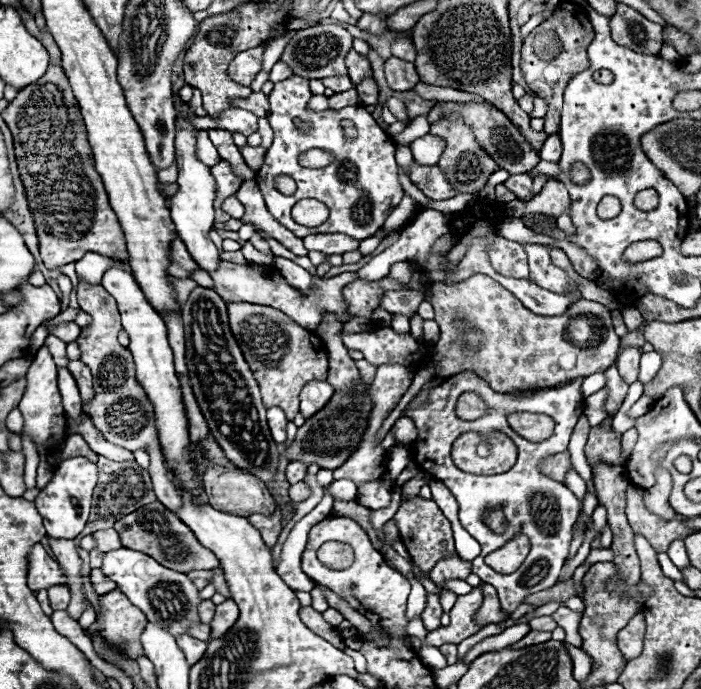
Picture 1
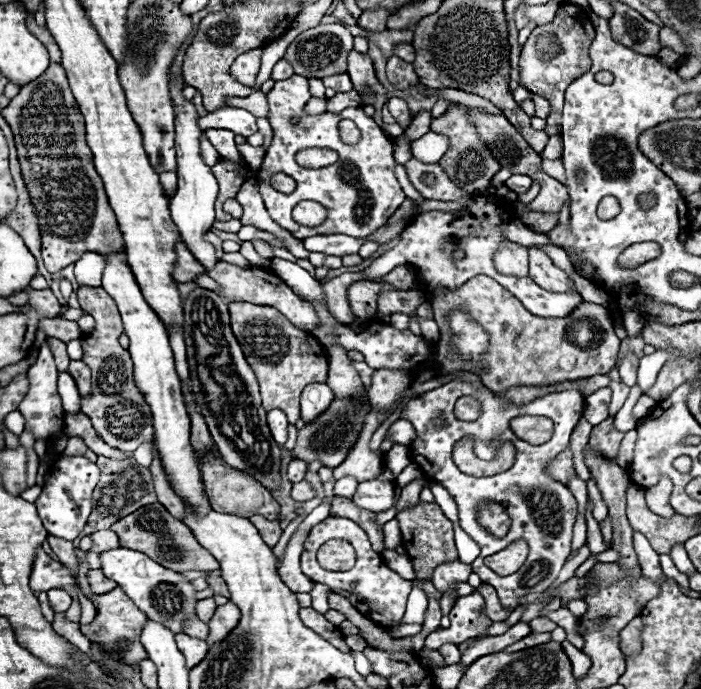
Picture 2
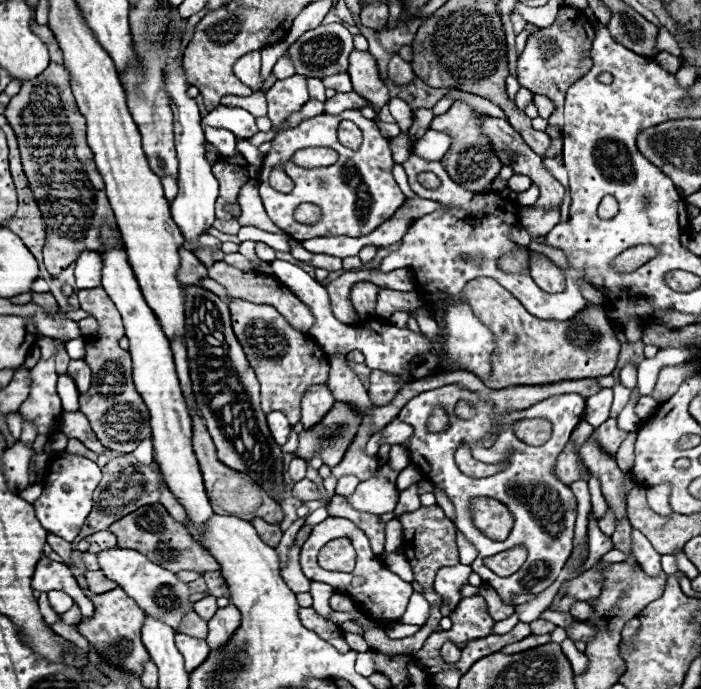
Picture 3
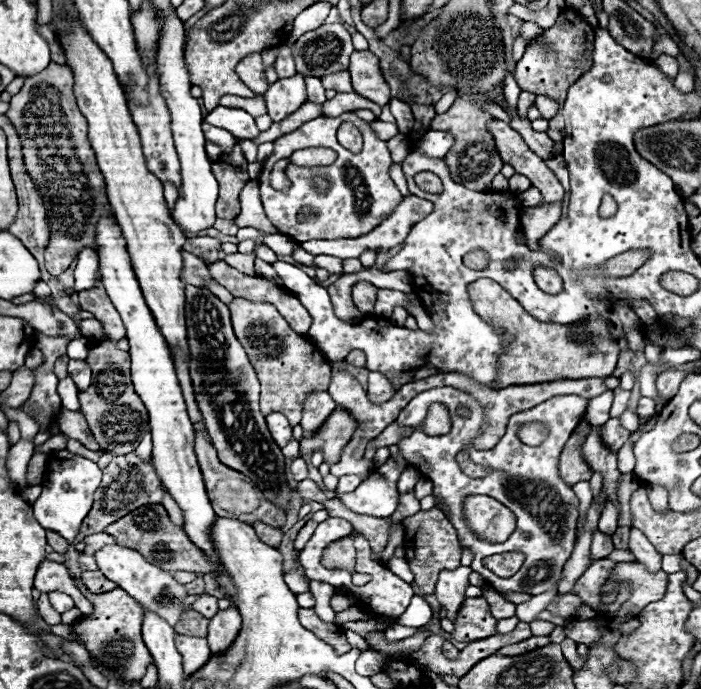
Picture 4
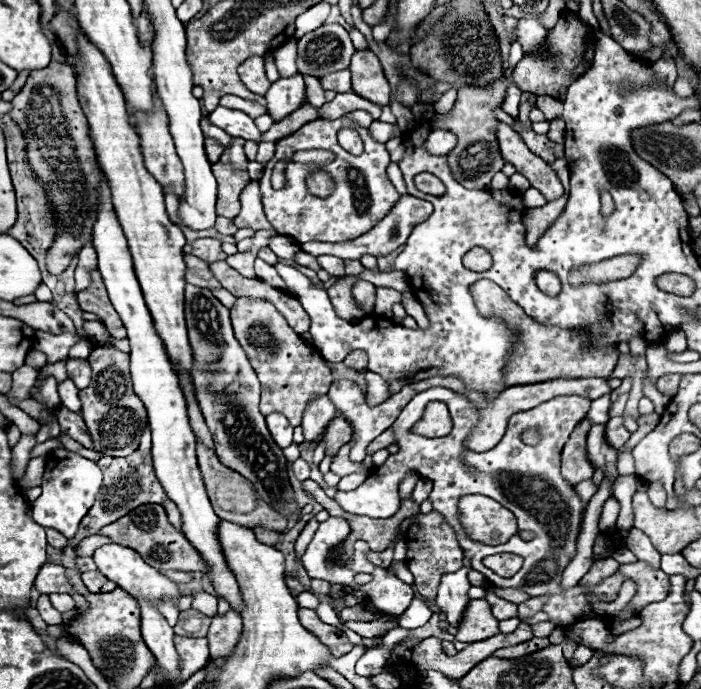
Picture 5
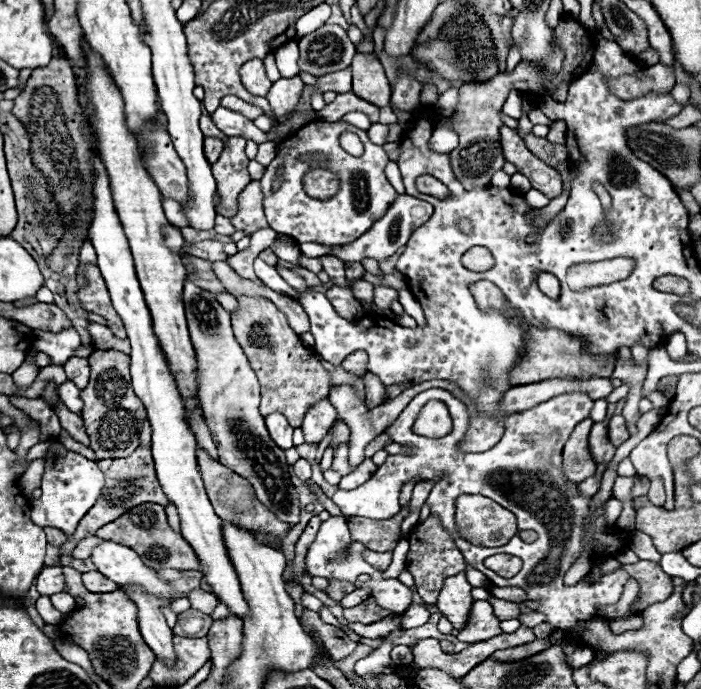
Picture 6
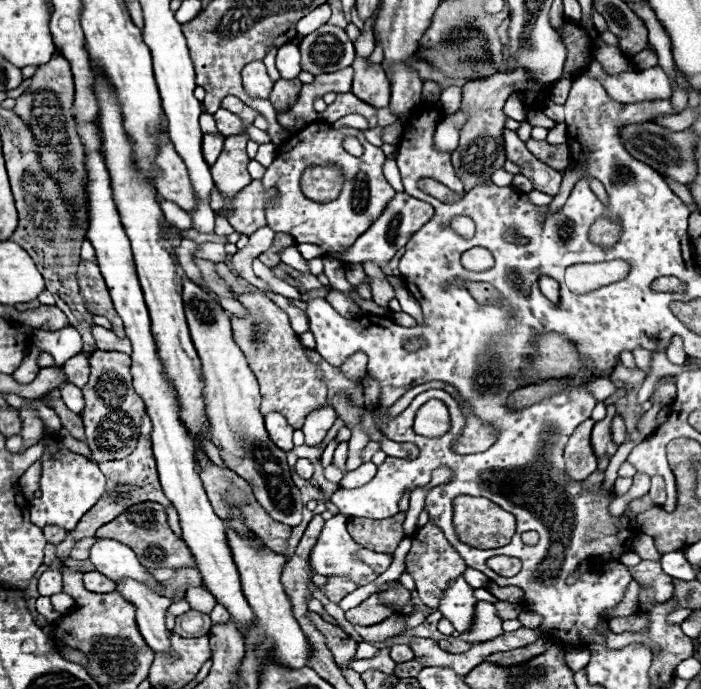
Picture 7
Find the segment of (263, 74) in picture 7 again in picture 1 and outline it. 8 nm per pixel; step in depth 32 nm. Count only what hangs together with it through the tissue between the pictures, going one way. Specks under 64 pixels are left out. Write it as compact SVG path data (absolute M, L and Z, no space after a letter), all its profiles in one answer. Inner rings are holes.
M266 42L262 46L256 46L256 48L250 48L246 52L240 52L230 68L228 68L228 74L232 80L236 80L238 84L242 86L250 86L252 80L256 78L256 74L260 72L262 68L262 54L264 54L264 48L266 48Z

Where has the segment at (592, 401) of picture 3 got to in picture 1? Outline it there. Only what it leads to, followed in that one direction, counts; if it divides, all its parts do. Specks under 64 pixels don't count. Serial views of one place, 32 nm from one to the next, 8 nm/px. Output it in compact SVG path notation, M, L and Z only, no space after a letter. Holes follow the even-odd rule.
M606 388L594 392L594 394L588 396L584 402L586 402L584 414L586 414L590 426L594 428L594 426L598 426L598 424L608 416L608 412L606 412L606 408L604 408L604 402L606 402Z

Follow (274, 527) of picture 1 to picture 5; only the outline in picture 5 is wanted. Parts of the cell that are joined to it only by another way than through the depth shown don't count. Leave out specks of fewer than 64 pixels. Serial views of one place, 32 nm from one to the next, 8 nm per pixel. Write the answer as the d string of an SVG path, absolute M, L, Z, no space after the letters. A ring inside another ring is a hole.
M256 528L254 532L256 532L258 540L262 540L262 544L270 544L270 546L276 546L280 542L280 538L282 538L280 534L276 534L272 530L264 530L264 528Z

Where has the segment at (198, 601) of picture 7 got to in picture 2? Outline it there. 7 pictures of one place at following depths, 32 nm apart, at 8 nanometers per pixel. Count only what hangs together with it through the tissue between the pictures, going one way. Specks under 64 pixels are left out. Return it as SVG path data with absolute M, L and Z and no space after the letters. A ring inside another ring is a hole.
M204 598L204 600L200 600L200 602L196 604L196 614L198 614L198 618L204 620L204 622L210 622L210 618L214 616L214 610L216 610L214 598Z

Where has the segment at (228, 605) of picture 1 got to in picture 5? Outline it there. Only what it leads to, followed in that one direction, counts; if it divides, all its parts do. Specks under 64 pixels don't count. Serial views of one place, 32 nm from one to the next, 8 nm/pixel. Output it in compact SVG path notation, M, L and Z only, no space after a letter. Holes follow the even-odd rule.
M226 612L224 616L212 618L210 630L208 630L208 644L210 644L210 654L212 660L216 662L218 668L226 664L226 656L234 654L234 648L240 640L242 632L242 618L236 612Z

